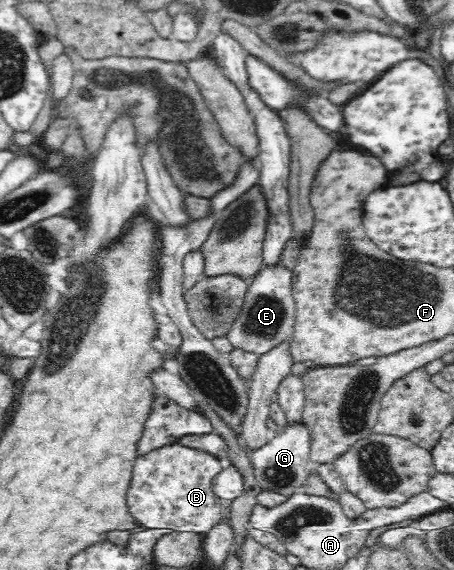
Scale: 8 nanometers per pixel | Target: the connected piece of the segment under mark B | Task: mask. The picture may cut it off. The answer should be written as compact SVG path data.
M170 444L138 456L127 491L129 512L141 529L207 534L226 519L227 502L244 493L238 468L224 468L219 457L202 450Z

